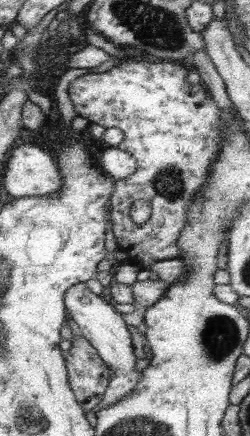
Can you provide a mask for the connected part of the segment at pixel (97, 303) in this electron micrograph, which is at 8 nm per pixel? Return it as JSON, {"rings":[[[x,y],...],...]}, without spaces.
{"rings":[[[79,284],[70,288],[65,295],[66,308],[69,319],[71,319],[81,331],[82,337],[91,342],[91,346],[98,351],[100,358],[113,370],[113,377],[109,380],[109,386],[106,390],[104,399],[94,408],[103,410],[116,402],[122,401],[131,393],[135,393],[139,381],[142,381],[142,371],[135,371],[137,356],[131,340],[131,330],[124,316],[115,310],[107,300],[103,300],[99,294],[91,292],[87,284]]]}

